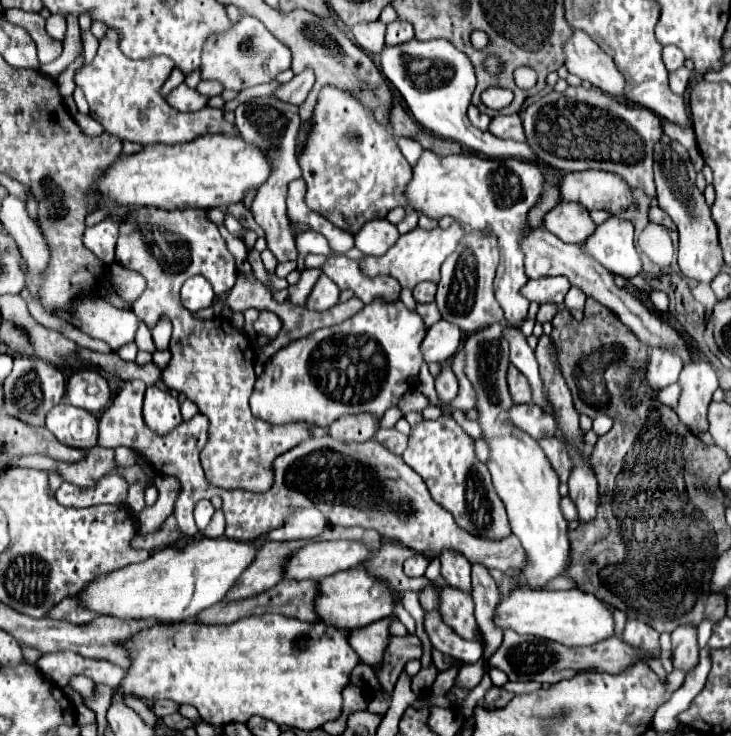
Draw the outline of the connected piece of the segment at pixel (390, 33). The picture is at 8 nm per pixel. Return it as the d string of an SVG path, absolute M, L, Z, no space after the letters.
M404 20L390 22L388 28L386 28L386 44L388 46L400 44L400 42L406 42L406 40L412 40L412 38L414 38L414 28Z

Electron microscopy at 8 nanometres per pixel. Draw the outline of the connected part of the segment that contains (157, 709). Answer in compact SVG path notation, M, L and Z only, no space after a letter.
M159 700L153 705L153 712L158 717L164 717L178 710L178 704L170 700Z

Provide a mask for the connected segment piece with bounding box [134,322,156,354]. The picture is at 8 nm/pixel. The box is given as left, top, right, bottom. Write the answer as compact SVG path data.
M140 322L140 330L136 332L136 346L138 350L144 350L144 352L156 352L156 346L154 346L154 340L152 340L152 334L148 330L148 326L144 322Z

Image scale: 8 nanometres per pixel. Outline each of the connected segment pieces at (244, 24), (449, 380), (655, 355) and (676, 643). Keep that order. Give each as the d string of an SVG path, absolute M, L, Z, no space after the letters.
M242 14L236 24L228 30L210 36L202 48L200 76L202 80L216 80L224 88L240 92L250 86L266 84L276 80L276 76L290 68L290 50L278 42L256 18Z
M442 364L442 370L436 378L436 392L438 392L438 398L446 404L450 404L458 394L458 380L448 364Z
M652 348L650 358L650 372L648 372L648 384L654 390L666 388L674 382L678 382L682 370L682 358L672 348Z
M680 626L672 632L672 662L674 662L674 668L688 672L688 670L692 670L692 666L696 666L696 658L698 658L696 636L698 636L696 626Z

